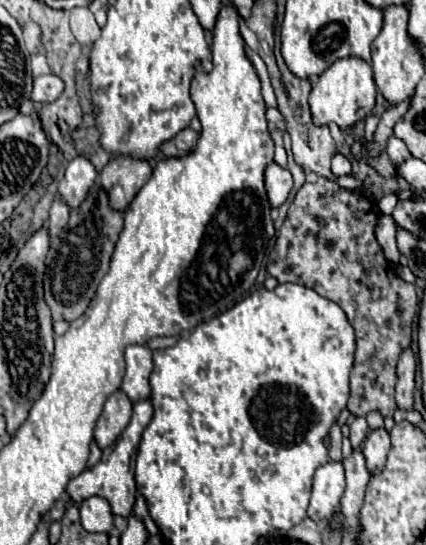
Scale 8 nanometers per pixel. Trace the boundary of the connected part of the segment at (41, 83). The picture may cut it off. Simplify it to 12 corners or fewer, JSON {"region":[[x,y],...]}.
{"region":[[54,74],[34,78],[30,100],[48,104],[64,84]]}

